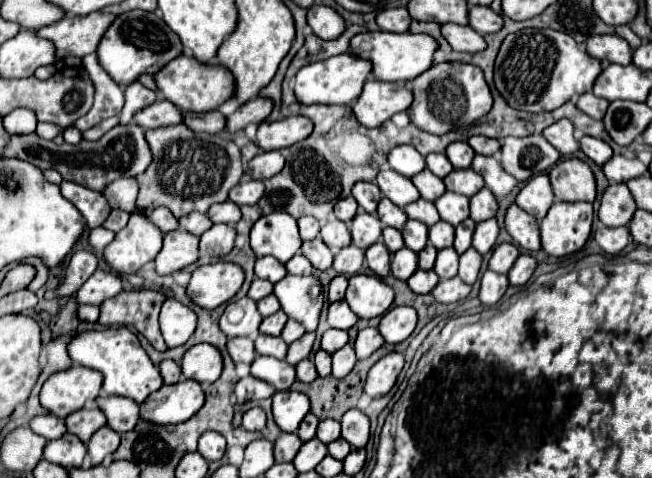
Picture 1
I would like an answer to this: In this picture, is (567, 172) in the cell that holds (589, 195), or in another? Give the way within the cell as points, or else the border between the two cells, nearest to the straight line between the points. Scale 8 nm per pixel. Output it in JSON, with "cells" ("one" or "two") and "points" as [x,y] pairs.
{"cells":"one","points":[[580,182]]}

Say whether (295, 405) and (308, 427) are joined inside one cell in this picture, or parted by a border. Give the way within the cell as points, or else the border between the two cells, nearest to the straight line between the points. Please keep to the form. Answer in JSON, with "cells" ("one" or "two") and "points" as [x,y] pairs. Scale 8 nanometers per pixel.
{"cells":"two","points":[[297,433],[297,430],[299,429],[301,422],[305,419],[305,416],[307,416],[308,413],[310,413]]}

